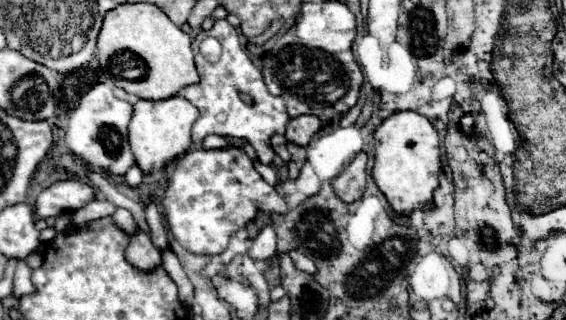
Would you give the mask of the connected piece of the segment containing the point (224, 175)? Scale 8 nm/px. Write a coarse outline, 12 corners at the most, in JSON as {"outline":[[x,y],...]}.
{"outline":[[192,149],[162,197],[174,239],[214,255],[286,201],[244,149]]}

